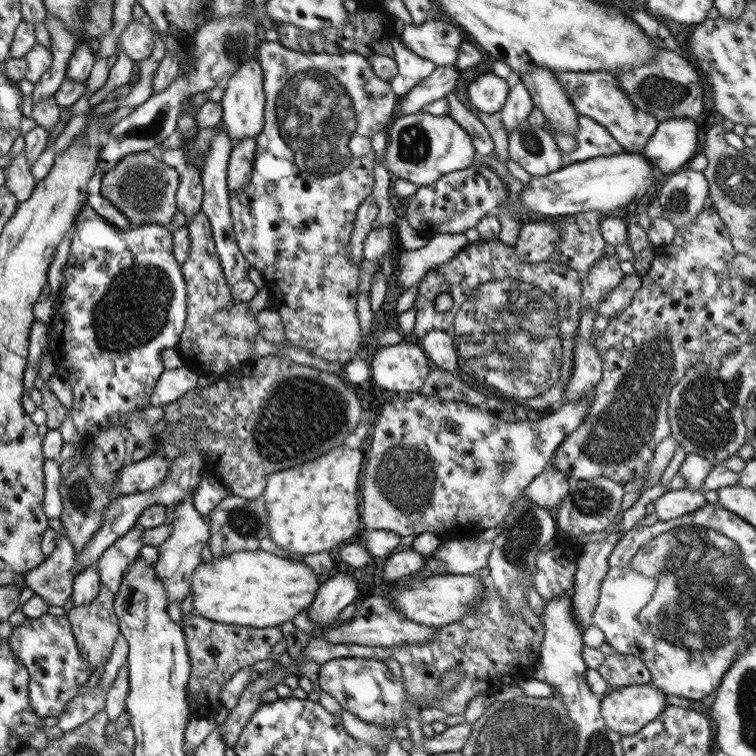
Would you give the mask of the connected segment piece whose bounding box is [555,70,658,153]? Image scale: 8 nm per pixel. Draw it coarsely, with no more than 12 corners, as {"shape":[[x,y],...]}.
{"shape":[[561,72],[576,114],[639,153],[658,120],[633,106],[614,76]]}

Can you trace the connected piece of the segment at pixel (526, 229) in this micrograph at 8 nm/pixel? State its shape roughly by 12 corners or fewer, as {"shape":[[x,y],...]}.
{"shape":[[552,219],[519,228],[513,250],[519,262],[543,263],[553,253]]}

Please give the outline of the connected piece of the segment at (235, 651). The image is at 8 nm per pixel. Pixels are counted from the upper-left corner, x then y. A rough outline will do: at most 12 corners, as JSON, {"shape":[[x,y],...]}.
{"shape":[[181,626],[194,718],[222,707],[219,692],[242,667],[269,658],[279,626]]}

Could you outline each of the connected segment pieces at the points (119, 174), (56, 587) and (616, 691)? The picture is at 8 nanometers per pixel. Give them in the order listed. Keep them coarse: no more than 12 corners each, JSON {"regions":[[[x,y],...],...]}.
{"regions":[[[153,150],[101,175],[131,226],[173,219],[178,175]],[[57,533],[52,553],[24,574],[48,606],[72,593],[74,550]],[[615,687],[600,701],[608,730],[631,736],[655,720],[665,695]]]}

